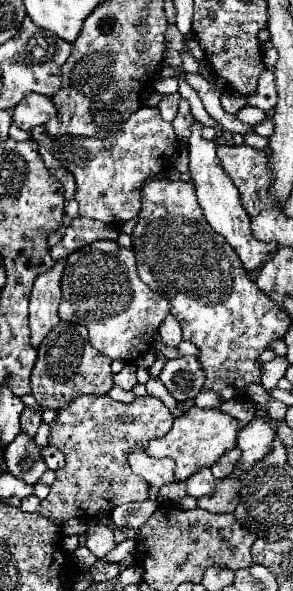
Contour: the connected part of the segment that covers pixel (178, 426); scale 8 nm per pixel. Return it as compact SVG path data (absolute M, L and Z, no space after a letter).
M191 406L189 412L173 420L173 428L157 440L149 442L147 454L153 458L171 458L175 460L175 478L187 480L191 474L195 474L199 468L213 466L225 450L233 450L237 446L237 434L239 434L239 420L221 412L219 408L207 408L201 410L197 406Z

